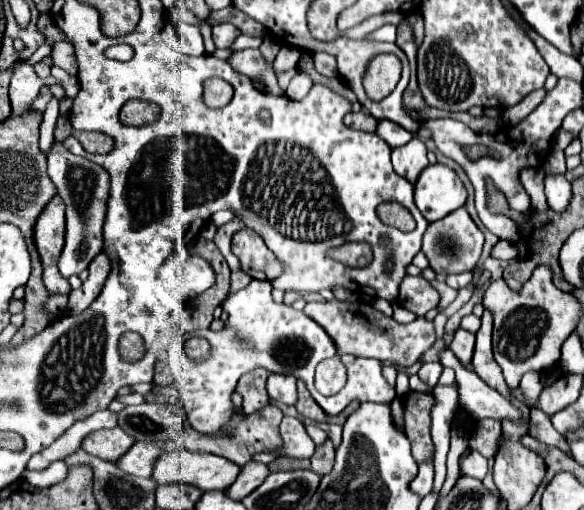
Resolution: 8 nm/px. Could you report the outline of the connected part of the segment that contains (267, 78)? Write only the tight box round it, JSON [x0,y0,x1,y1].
[229,48,283,96]

